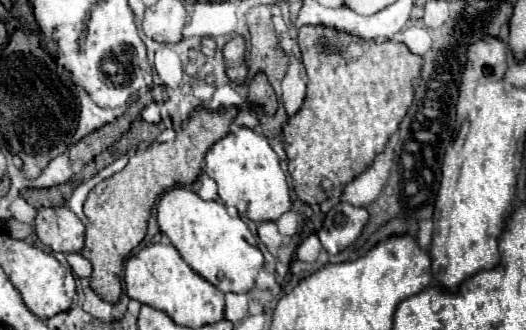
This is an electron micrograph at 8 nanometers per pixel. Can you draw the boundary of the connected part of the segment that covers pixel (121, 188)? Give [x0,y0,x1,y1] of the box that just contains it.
[82,108,236,304]

